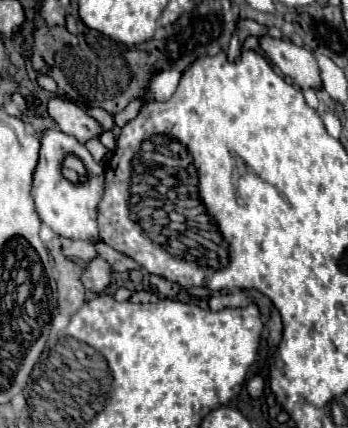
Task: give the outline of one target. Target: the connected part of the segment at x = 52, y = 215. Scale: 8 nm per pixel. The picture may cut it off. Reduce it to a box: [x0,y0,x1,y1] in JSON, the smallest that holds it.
[32,128,104,242]

